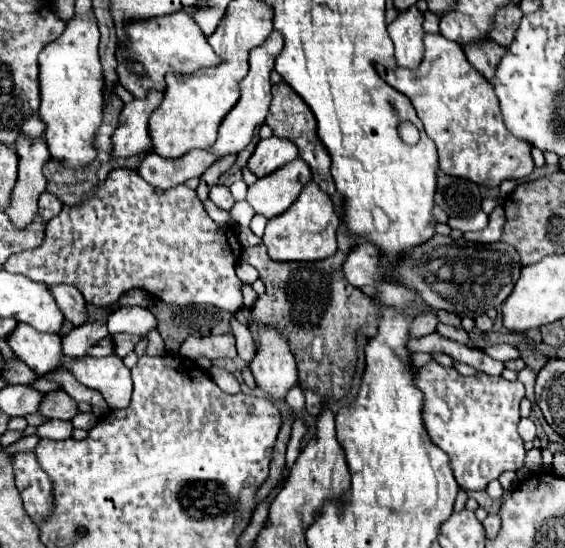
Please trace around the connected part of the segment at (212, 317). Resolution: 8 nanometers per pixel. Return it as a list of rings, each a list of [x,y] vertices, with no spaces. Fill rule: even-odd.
[[[151,300],[149,310],[157,316],[159,334],[165,340],[165,348],[177,352],[179,346],[189,336],[205,338],[205,336],[219,336],[231,334],[229,320],[233,318],[231,312],[219,310],[215,306],[167,306],[161,300]]]

